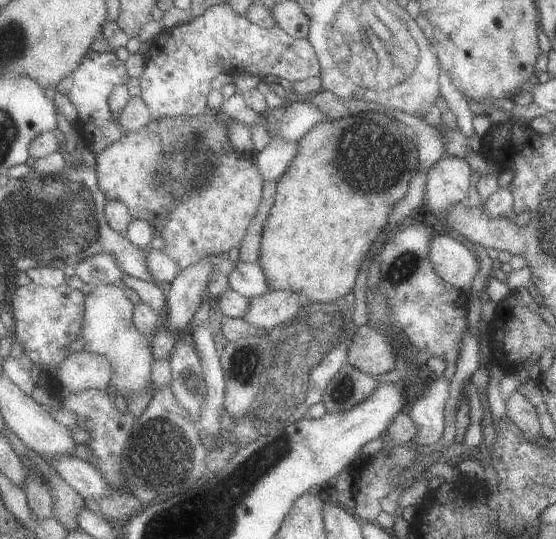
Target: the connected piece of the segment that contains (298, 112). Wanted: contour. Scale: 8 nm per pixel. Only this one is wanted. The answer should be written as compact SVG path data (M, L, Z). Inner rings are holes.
M309 97L298 99L285 107L285 112L280 123L276 126L269 124L269 133L271 136L278 136L282 139L292 141L299 140L314 124L329 121L322 110L308 101Z

